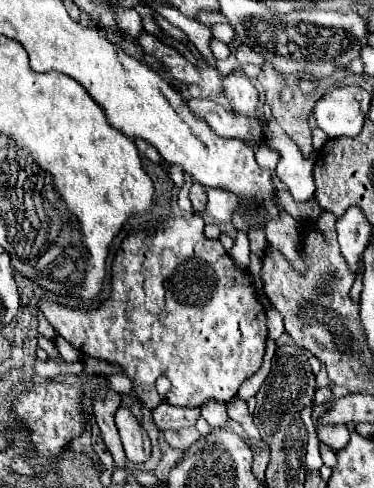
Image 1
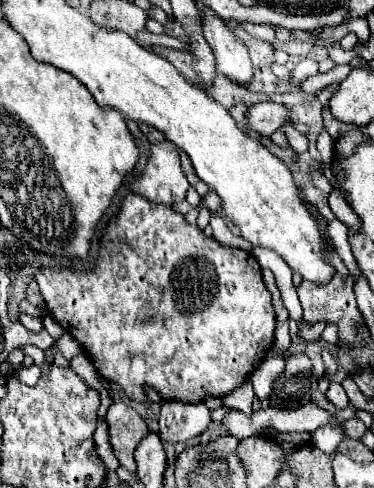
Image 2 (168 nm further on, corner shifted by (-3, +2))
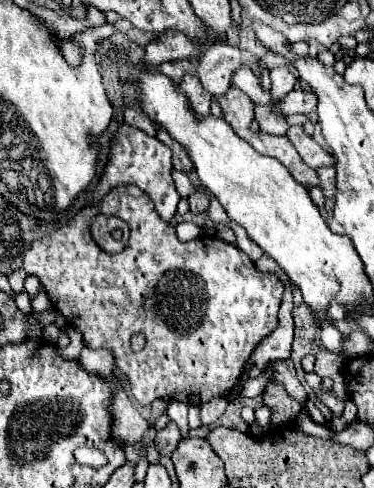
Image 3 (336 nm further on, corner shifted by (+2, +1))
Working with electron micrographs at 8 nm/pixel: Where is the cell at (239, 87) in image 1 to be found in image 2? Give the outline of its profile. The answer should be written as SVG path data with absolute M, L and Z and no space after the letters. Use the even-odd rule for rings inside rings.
M212 10L202 16L202 32L212 50L216 52L216 72L226 74L228 80L244 84L252 78L252 62L248 48L236 34L226 26L226 22Z

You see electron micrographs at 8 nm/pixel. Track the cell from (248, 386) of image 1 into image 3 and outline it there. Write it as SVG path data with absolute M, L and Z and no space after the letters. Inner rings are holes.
M267 369L267 373L261 373L253 381L247 381L247 385L241 391L241 397L257 397L257 395L261 395L265 391L267 383L271 381L271 377L273 377L273 373Z

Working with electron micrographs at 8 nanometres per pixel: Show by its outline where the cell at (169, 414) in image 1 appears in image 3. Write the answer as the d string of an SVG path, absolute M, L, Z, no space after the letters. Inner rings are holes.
M169 421L165 425L165 429L157 431L157 435L155 435L155 447L161 455L171 455L175 451L175 447L179 445L179 441L181 441L181 431L175 421Z

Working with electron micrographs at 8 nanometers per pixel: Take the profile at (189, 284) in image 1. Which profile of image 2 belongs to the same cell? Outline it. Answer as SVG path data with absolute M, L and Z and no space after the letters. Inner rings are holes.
M130 192L120 202L118 214L114 218L110 218L106 228L102 230L98 258L96 258L92 268L82 268L82 270L74 270L74 268L68 268L68 266L40 268L36 272L36 282L40 286L40 292L44 296L44 302L50 310L50 314L56 318L56 322L66 332L70 332L82 344L88 358L92 358L94 368L104 378L108 378L110 382L116 382L118 386L122 386L122 390L130 396L130 400L136 400L136 402L146 402L148 400L146 392L144 392L144 386L154 388L166 400L178 400L178 402L202 402L204 398L210 398L210 396L222 398L228 392L232 392L234 388L238 388L240 384L244 384L244 380L248 380L248 376L260 366L260 362L264 360L264 356L272 348L276 316L274 316L274 306L272 306L272 294L264 286L258 260L246 250L240 250L240 248L236 250L236 248L222 246L214 238L208 238L196 224L186 224L182 214L178 214L170 206L154 204L154 202L142 198L134 192Z

